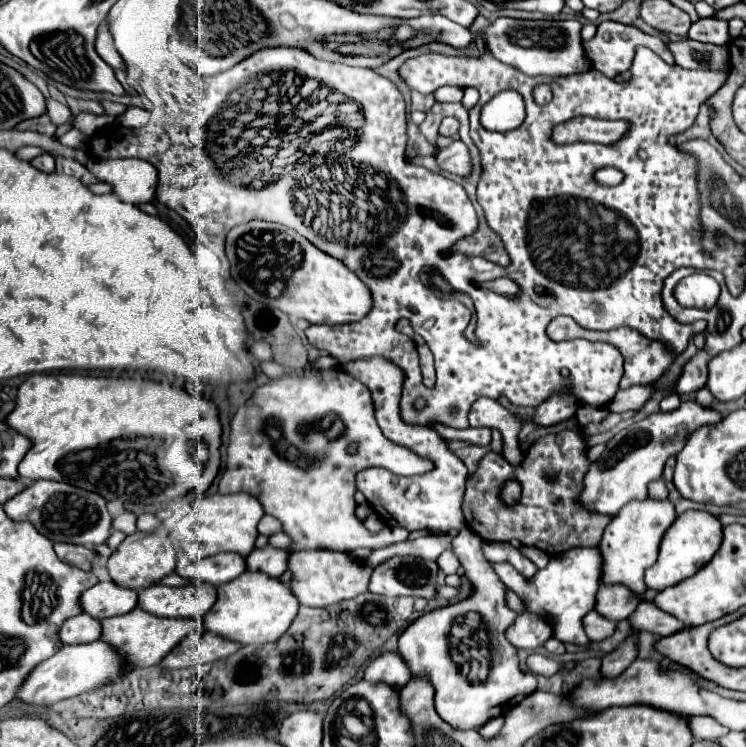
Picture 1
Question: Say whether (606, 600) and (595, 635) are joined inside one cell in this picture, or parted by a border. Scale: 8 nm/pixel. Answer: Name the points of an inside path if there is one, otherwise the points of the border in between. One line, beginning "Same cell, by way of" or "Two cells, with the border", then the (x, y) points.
Two cells, with the border (594, 609), (597, 612), (599, 612), (599, 614), (605, 616), (605, 618), (618, 622)

